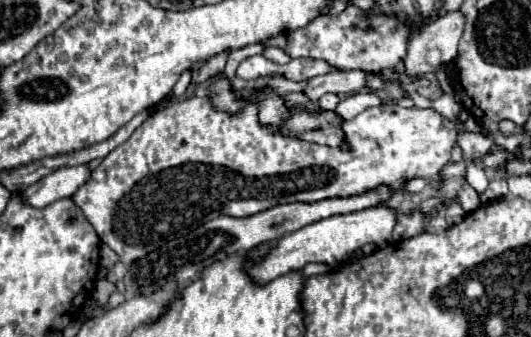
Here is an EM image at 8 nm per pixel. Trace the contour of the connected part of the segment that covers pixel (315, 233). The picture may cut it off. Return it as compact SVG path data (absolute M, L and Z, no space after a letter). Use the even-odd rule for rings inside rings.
M376 206L376 208L352 212L352 214L330 216L330 218L318 220L310 226L304 226L296 232L282 236L262 262L256 262L248 268L248 274L258 284L266 284L266 282L274 280L276 276L284 276L292 270L302 270L310 262L324 262L330 268L338 268L340 264L346 262L350 252L362 248L368 242L376 244L378 248L388 246L392 242L394 226L396 226L396 210L390 210L390 206Z

